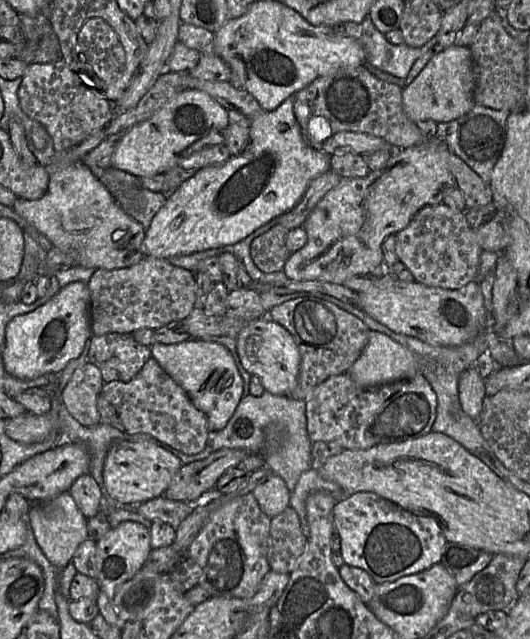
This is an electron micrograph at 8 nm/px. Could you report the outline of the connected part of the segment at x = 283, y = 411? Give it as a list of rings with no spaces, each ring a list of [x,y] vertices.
[[[267,391],[258,397],[251,394],[243,396],[227,425],[222,430],[208,432],[206,445],[198,454],[187,455],[162,441],[155,441],[155,443],[177,456],[182,465],[203,460],[223,448],[241,449],[248,453],[257,453],[262,449],[264,429],[272,423],[280,423],[285,427],[285,441],[275,453],[264,455],[264,467],[279,475],[286,483],[289,492],[292,493],[301,474],[312,468],[312,443],[307,433],[304,401],[295,400],[289,396],[273,395]]]

